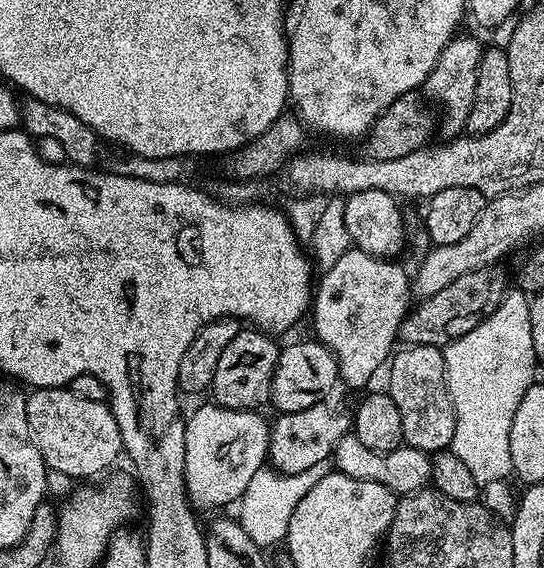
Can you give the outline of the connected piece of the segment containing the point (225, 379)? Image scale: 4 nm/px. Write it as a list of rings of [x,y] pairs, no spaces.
[[[243,329],[219,357],[211,388],[212,402],[219,407],[236,411],[257,411],[270,402],[271,381],[275,377],[275,365],[281,356],[281,347],[272,334],[256,329]]]

